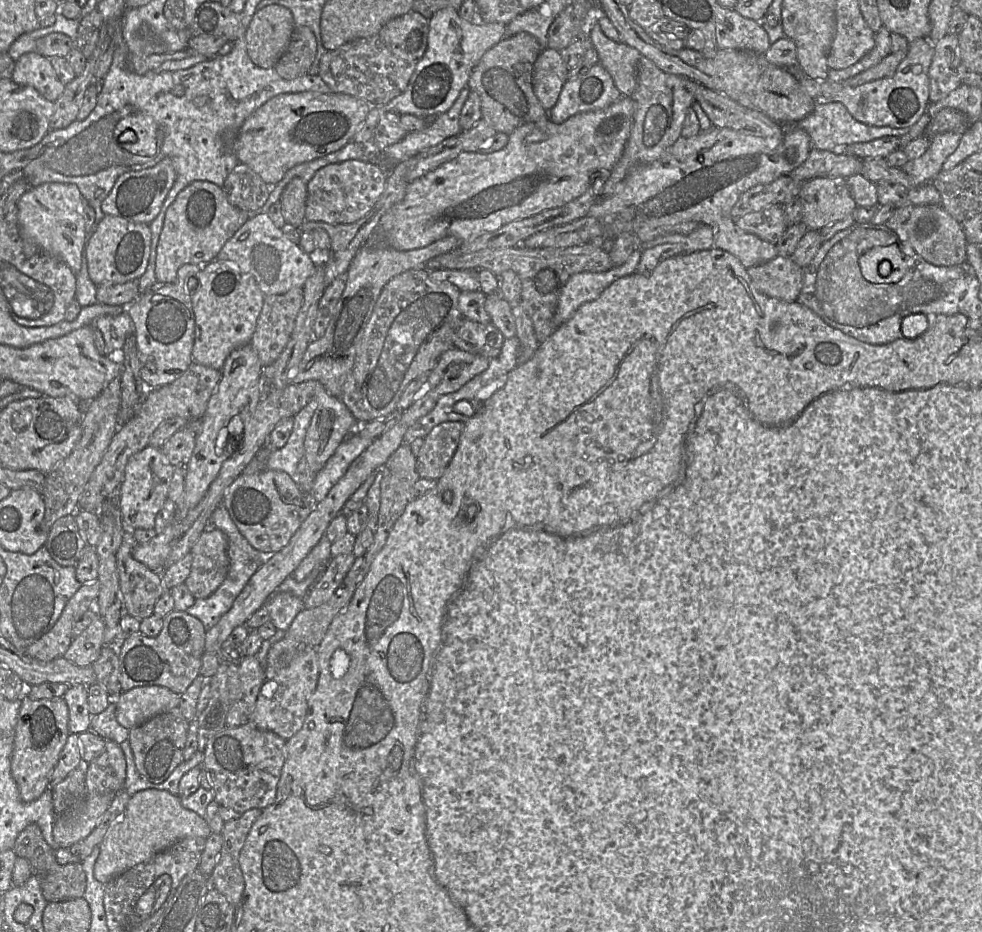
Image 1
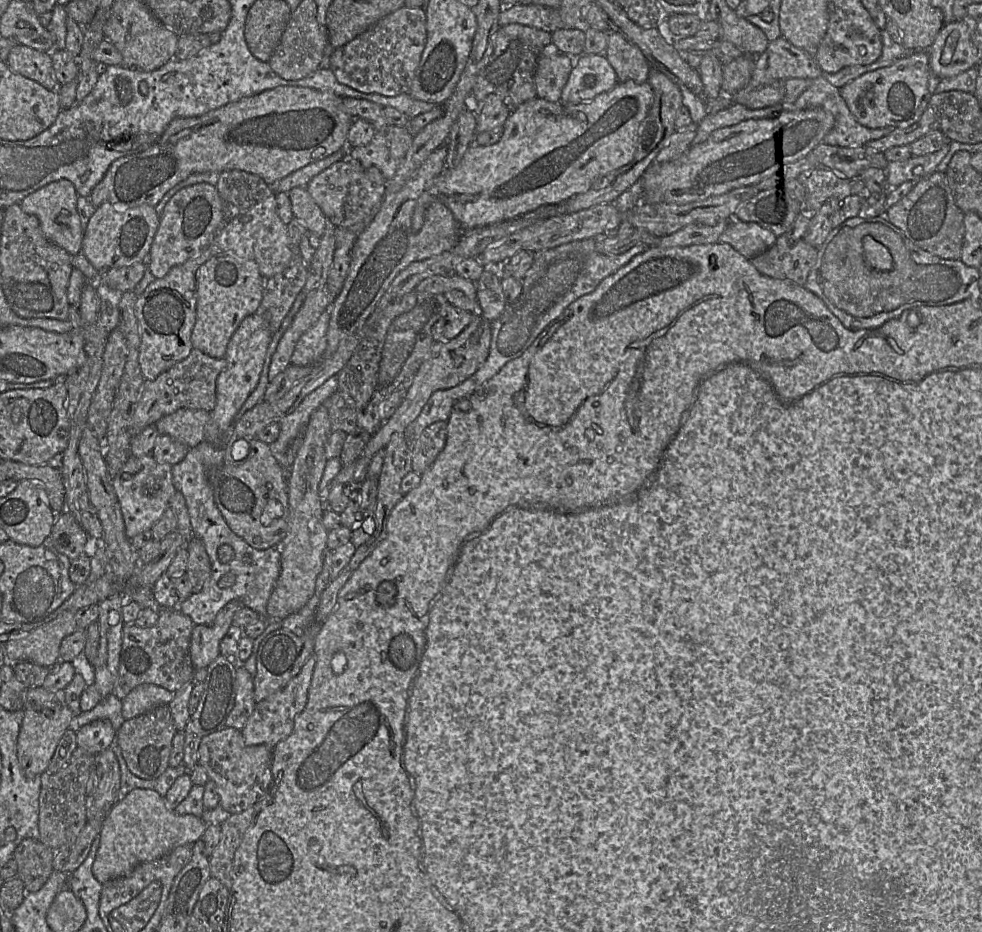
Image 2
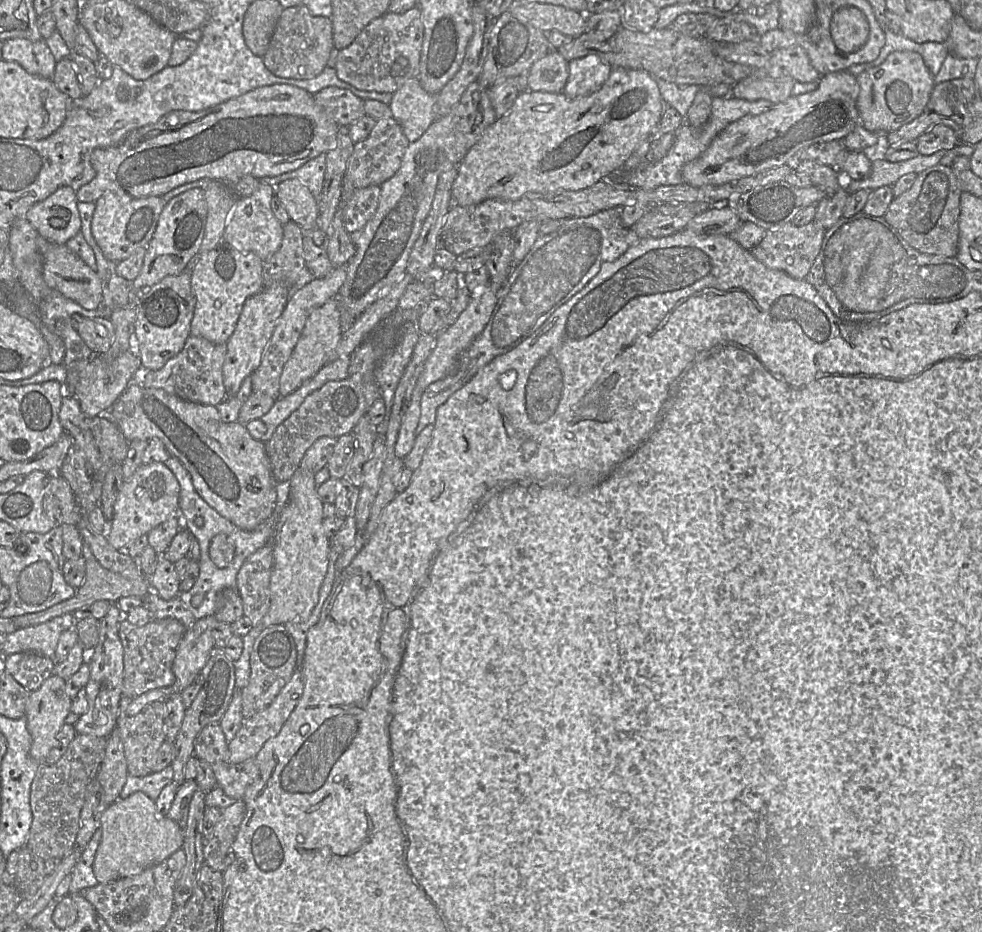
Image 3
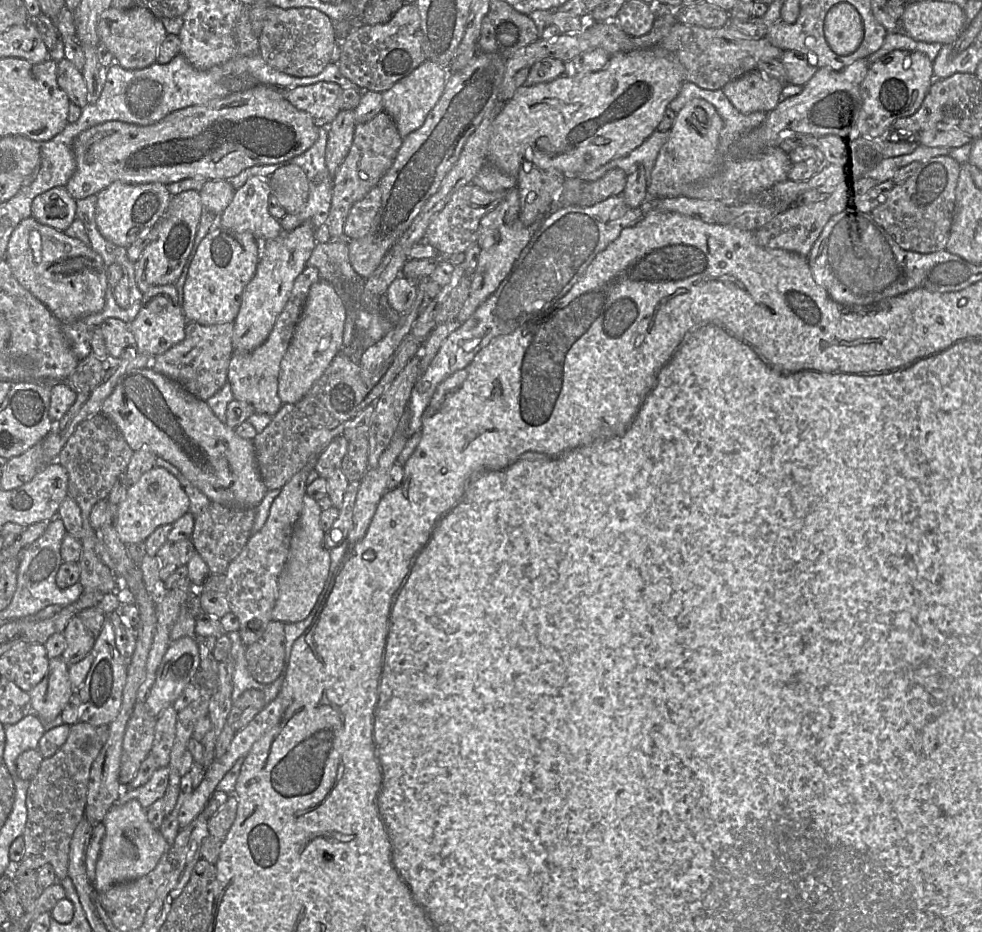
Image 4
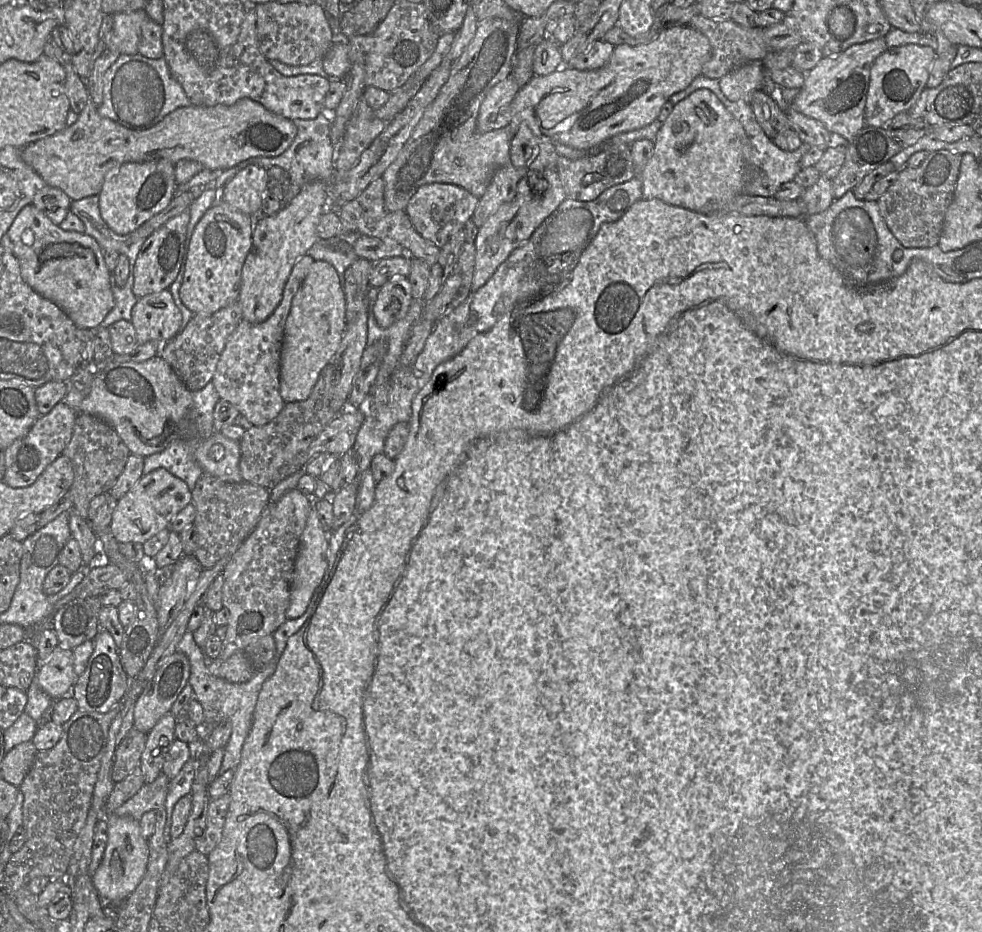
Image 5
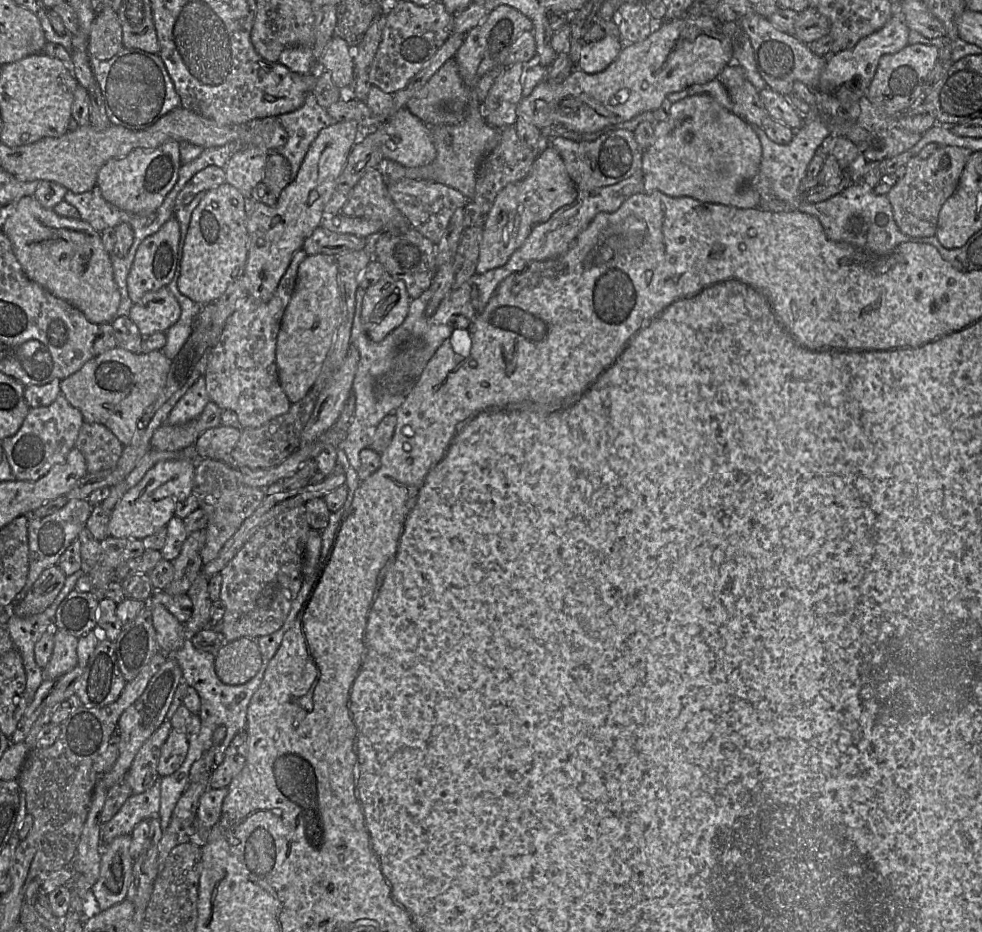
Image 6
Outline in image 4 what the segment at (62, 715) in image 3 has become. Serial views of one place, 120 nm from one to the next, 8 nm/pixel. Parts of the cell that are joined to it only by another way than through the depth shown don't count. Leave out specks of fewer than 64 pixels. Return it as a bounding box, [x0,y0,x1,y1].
[29,656,74,722]

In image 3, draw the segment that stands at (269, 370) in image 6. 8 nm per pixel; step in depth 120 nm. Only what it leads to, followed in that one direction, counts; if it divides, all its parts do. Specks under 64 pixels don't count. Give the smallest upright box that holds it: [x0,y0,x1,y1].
[249,266,346,400]

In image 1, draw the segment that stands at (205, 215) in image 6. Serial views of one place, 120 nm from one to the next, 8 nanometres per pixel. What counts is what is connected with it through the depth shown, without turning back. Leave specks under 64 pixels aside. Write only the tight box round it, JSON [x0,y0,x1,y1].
[190,259,265,371]

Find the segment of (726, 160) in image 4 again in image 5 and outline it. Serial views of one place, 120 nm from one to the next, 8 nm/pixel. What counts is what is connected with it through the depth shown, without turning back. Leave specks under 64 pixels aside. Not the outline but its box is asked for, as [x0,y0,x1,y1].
[668,76,809,197]

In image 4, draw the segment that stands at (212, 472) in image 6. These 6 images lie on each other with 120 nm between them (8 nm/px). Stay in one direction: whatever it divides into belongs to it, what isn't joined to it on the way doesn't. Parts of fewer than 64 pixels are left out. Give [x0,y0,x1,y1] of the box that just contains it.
[191,502,256,574]

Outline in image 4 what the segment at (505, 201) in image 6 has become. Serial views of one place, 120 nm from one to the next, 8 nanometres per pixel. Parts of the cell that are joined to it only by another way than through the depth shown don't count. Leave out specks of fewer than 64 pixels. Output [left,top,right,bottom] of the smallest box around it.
[456,219,538,325]

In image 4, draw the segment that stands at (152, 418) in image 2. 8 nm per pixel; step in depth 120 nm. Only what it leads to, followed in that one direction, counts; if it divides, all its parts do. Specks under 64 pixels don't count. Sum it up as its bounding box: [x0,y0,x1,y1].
[149,322,234,402]

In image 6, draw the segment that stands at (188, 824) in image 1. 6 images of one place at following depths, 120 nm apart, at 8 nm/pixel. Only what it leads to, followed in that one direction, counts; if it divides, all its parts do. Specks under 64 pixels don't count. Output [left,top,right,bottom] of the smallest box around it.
[91,834,135,911]

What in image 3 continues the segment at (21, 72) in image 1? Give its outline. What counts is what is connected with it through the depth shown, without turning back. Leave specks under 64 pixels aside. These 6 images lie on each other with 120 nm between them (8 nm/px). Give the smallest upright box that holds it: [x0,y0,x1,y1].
[1,38,57,79]

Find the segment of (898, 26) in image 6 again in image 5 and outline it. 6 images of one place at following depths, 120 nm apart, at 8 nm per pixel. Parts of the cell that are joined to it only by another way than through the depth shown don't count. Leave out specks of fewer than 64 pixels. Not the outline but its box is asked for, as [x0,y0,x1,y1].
[777,38,887,144]

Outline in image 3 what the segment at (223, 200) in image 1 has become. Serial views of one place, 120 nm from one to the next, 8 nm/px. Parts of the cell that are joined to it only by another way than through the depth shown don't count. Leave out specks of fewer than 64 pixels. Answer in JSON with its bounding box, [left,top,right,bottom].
[132,188,207,289]

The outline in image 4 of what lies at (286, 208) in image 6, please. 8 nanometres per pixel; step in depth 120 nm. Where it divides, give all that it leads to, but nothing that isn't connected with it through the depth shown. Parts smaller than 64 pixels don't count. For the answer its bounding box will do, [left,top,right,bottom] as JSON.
[234,221,316,352]

